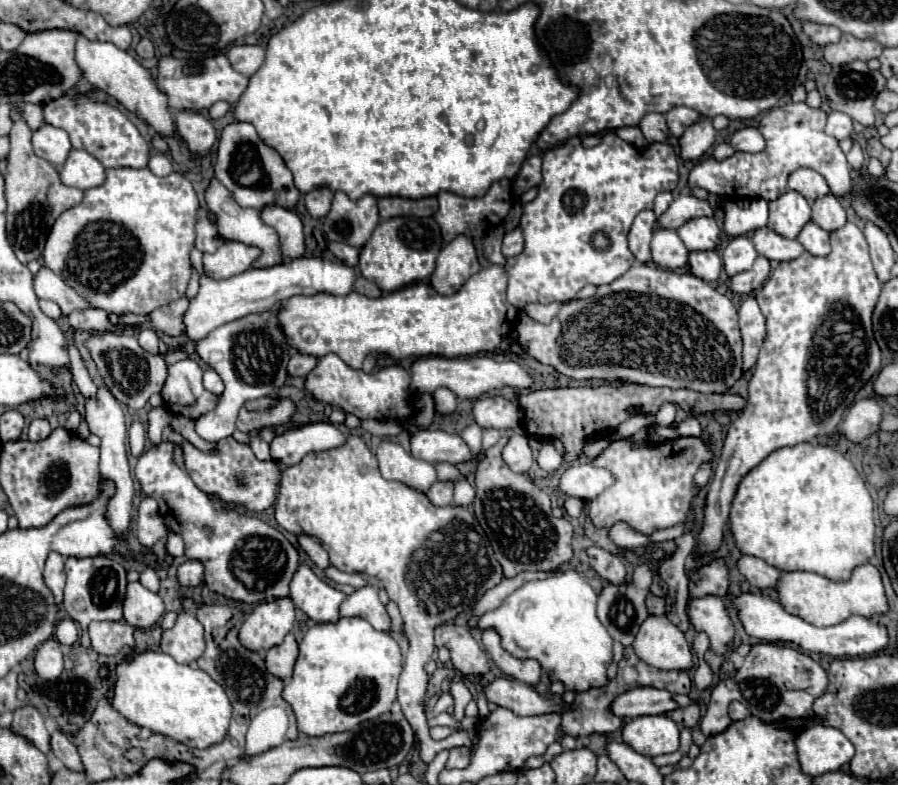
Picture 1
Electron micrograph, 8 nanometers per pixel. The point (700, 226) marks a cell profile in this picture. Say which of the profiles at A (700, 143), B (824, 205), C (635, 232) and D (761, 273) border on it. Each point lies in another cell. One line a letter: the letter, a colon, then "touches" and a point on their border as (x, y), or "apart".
A: apart
B: apart
C: apart
D: apart

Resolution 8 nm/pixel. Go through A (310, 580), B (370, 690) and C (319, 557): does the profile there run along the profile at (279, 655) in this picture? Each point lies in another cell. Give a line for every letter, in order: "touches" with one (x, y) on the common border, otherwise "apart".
A: apart
B: touches (295, 660)
C: apart

